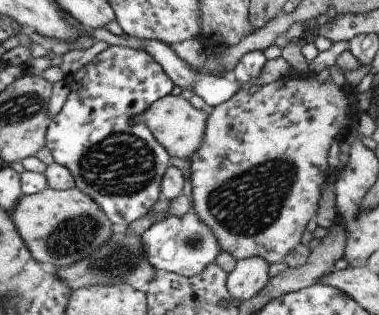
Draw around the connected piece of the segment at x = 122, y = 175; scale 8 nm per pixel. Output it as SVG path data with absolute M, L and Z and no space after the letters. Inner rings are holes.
M111 45L107 47L103 52L98 54L90 63L86 64L79 70L77 74L71 74L67 76L65 80L71 80L67 82L71 93L69 93L67 100L65 101L61 111L52 118L52 122L48 129L48 149L52 152L54 161L62 166L65 166L76 181L76 187L79 187L84 194L87 194L90 198L96 200L100 204L100 208L105 212L105 215L117 226L122 229L133 224L135 220L147 216L152 212L152 209L160 202L163 198L162 194L162 183L165 174L171 165L171 156L169 152L160 144L160 140L153 135L153 132L149 129L149 126L144 122L144 116L152 109L153 104L160 101L166 95L171 94L173 86L173 80L165 73L163 66L157 62L157 60L147 51L139 51L130 47L119 47L118 45Z

